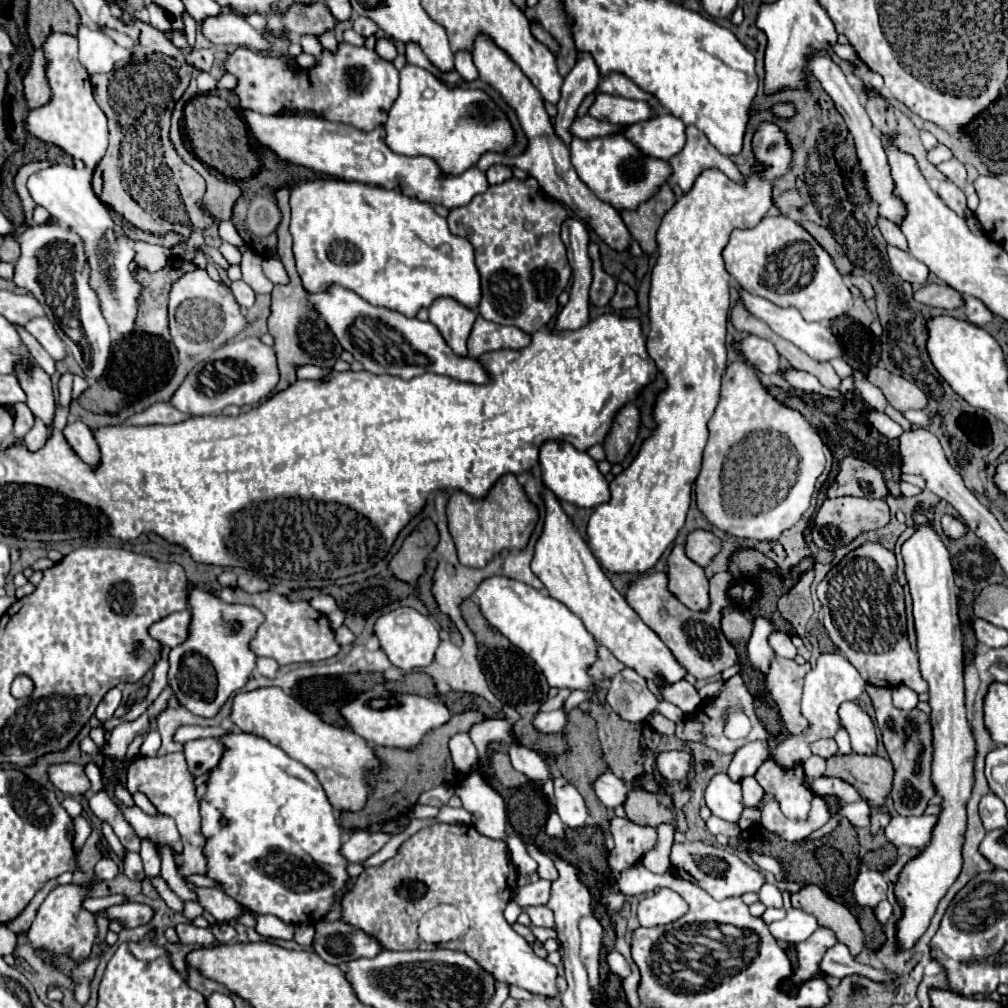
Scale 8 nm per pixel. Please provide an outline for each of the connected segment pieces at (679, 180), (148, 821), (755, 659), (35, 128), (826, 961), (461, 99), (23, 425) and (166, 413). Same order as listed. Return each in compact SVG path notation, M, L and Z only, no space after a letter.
M694 126L686 128L686 144L678 154L674 154L668 160L668 164L672 166L670 180L676 182L682 188L682 192L688 192L692 188L694 180L704 168L718 168L730 180L736 182L744 180L744 176L738 172L734 162L728 156L720 154L708 142L708 138L704 138L704 134L700 134L700 130Z
M116 798L114 802L120 806L120 810L124 812L124 818L128 818L130 826L134 828L134 832L138 834L138 838L144 838L144 836L150 836L156 846L162 846L162 844L168 844L174 852L180 850L180 836L176 832L176 826L172 822L172 818L164 816L164 814L158 814L158 816L148 816L144 814L138 806L134 808L126 808L122 806Z
M756 618L754 620L754 630L752 630L752 636L748 640L748 658L750 658L750 664L752 668L760 670L760 672L768 672L768 666L770 666L770 660L774 658L774 650L770 648L768 644L768 634L772 634L776 628L772 626L770 620L766 618Z
M50 32L42 50L46 56L46 80L52 98L44 106L28 112L24 122L26 132L42 142L60 146L62 152L74 160L82 160L88 168L94 168L102 160L108 146L108 124L102 108L94 100L88 72L78 60L78 38L62 32Z
M834 944L832 948L826 950L826 954L820 960L820 972L834 976L834 978L844 978L848 974L862 974L862 976L868 976L876 982L894 980L894 974L884 974L882 970L876 970L872 966L858 964L844 944Z
M406 64L400 70L400 92L394 100L386 128L386 144L402 156L430 156L450 174L472 168L482 154L504 154L516 144L512 122L480 88L446 86L428 70Z
M18 402L12 406L14 412L16 412L16 418L14 418L14 442L20 442L24 438L24 434L32 428L34 424L34 414L28 410L26 404Z
M166 402L152 404L144 412L138 412L128 418L128 424L176 424L186 420L186 414L180 414L176 408L172 408Z

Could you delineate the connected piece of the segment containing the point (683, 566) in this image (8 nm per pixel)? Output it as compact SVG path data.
M676 544L668 556L668 592L672 592L690 610L708 608L708 578L704 570L694 564L686 554L684 546Z

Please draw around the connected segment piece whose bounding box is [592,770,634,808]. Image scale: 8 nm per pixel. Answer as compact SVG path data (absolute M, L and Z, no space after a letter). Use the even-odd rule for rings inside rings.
M606 770L604 774L600 774L594 782L594 792L598 796L598 800L606 806L606 808L616 808L624 802L626 792L632 788L634 784L626 784L620 782L620 778L616 778L610 770Z

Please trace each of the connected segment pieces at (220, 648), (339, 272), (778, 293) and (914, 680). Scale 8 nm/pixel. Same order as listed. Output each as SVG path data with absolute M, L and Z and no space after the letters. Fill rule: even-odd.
M198 586L192 588L188 604L192 612L188 638L168 654L168 680L182 706L198 716L212 718L228 696L240 690L252 676L256 654L252 652L250 642L256 636L258 626L264 622L264 616L254 606L228 604Z
M318 178L312 182L302 182L298 184L292 194L290 194L290 208L292 208L292 220L290 220L290 234L294 238L294 258L296 258L296 268L298 274L302 278L302 284L308 292L326 292L330 286L338 284L342 288L348 288L352 292L356 292L358 296L362 296L366 302L370 302L372 306L380 306L380 308L388 308L388 310L396 310L408 318L414 318L418 314L420 308L428 308L436 298L440 296L450 296L454 300L458 300L460 304L468 306L468 308L476 308L480 302L480 274L476 270L474 264L474 248L466 238L454 236L448 230L446 218L438 216L432 208L432 204L422 202L418 198L406 196L400 188L394 190L386 190L382 186L370 186L370 184L362 184L362 182L348 182L348 180L334 180L334 178Z
M766 216L756 228L734 230L724 248L724 262L730 276L746 292L768 298L780 308L794 306L806 322L832 320L852 308L852 294L846 288L842 274L828 258L828 252L820 250L820 244L798 222L786 216ZM790 246L794 246L794 282L780 282L784 272L782 264Z
M866 540L848 552L816 588L824 612L822 624L834 646L854 664L866 682L874 686L906 684L914 692L926 692L928 686L920 676L916 652L908 644L904 594L894 572L894 552L878 542Z

